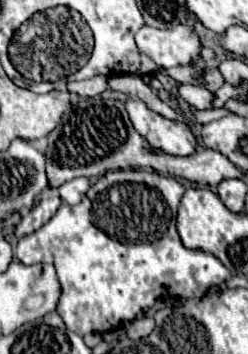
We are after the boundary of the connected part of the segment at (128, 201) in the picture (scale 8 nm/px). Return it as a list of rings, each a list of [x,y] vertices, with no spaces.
[[[154,170],[106,172],[90,186],[88,194],[78,206],[62,204],[48,224],[18,240],[16,258],[20,262],[54,262],[62,284],[58,314],[62,312],[62,320],[68,330],[76,332],[78,336],[90,332],[104,334],[122,322],[136,318],[140,310],[152,306],[162,294],[184,300],[200,298],[230,278],[228,268],[214,254],[182,246],[176,232],[176,210],[184,190],[186,188],[180,180],[162,176]]]

